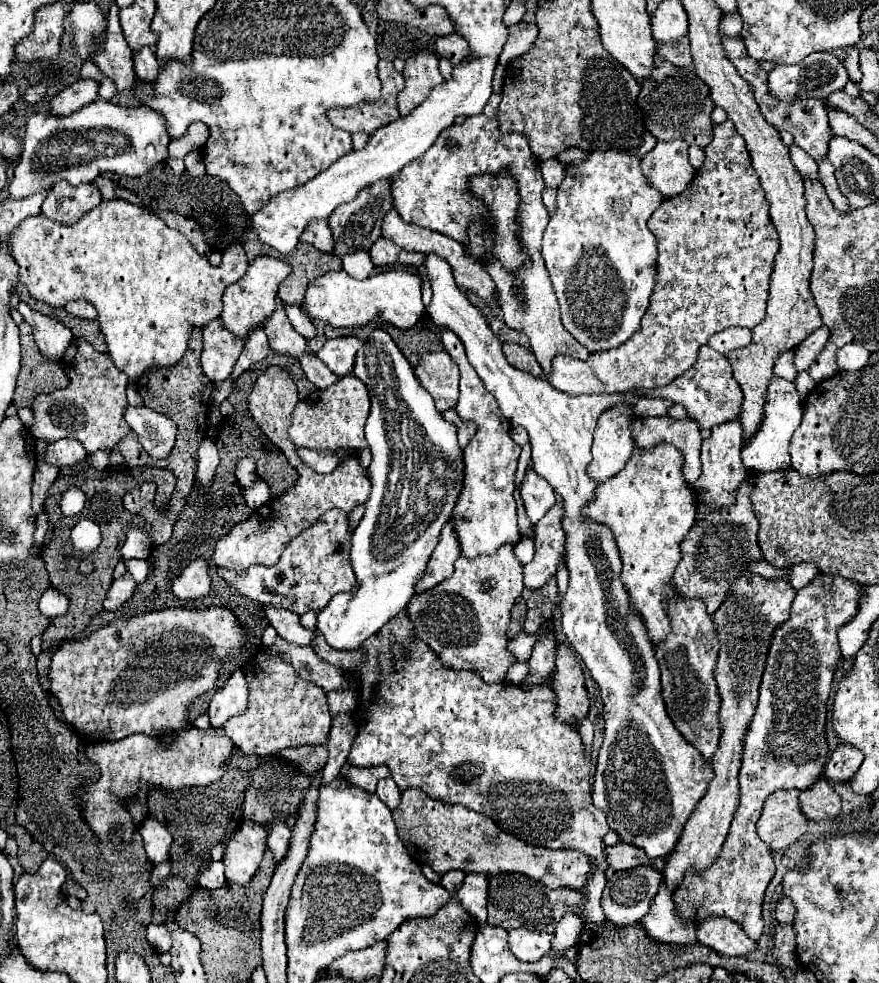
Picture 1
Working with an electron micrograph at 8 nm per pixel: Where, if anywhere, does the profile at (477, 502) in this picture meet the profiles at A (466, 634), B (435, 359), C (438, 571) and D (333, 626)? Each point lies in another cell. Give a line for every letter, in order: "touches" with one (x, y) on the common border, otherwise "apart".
A: touches (484, 555)
B: touches (458, 375)
C: touches (456, 538)
D: touches (462, 483)

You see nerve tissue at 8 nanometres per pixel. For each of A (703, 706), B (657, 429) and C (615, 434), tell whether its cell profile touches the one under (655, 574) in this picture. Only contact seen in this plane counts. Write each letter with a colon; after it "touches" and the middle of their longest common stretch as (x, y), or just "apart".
A: touches (669, 619)
B: touches (678, 452)
C: touches (619, 470)

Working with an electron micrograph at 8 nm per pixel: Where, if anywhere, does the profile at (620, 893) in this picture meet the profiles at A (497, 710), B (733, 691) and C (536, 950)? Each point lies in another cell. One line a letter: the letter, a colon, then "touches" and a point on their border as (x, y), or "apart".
A: touches (601, 896)
B: touches (661, 877)
C: apart

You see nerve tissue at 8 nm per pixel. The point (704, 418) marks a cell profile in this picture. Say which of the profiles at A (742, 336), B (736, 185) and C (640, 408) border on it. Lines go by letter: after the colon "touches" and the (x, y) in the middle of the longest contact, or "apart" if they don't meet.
A: touches (716, 349)
B: touches (674, 377)
C: touches (655, 398)

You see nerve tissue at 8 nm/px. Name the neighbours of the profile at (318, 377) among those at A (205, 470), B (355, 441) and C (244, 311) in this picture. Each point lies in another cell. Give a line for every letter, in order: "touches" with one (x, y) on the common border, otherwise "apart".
A: apart
B: touches (328, 385)
C: apart

